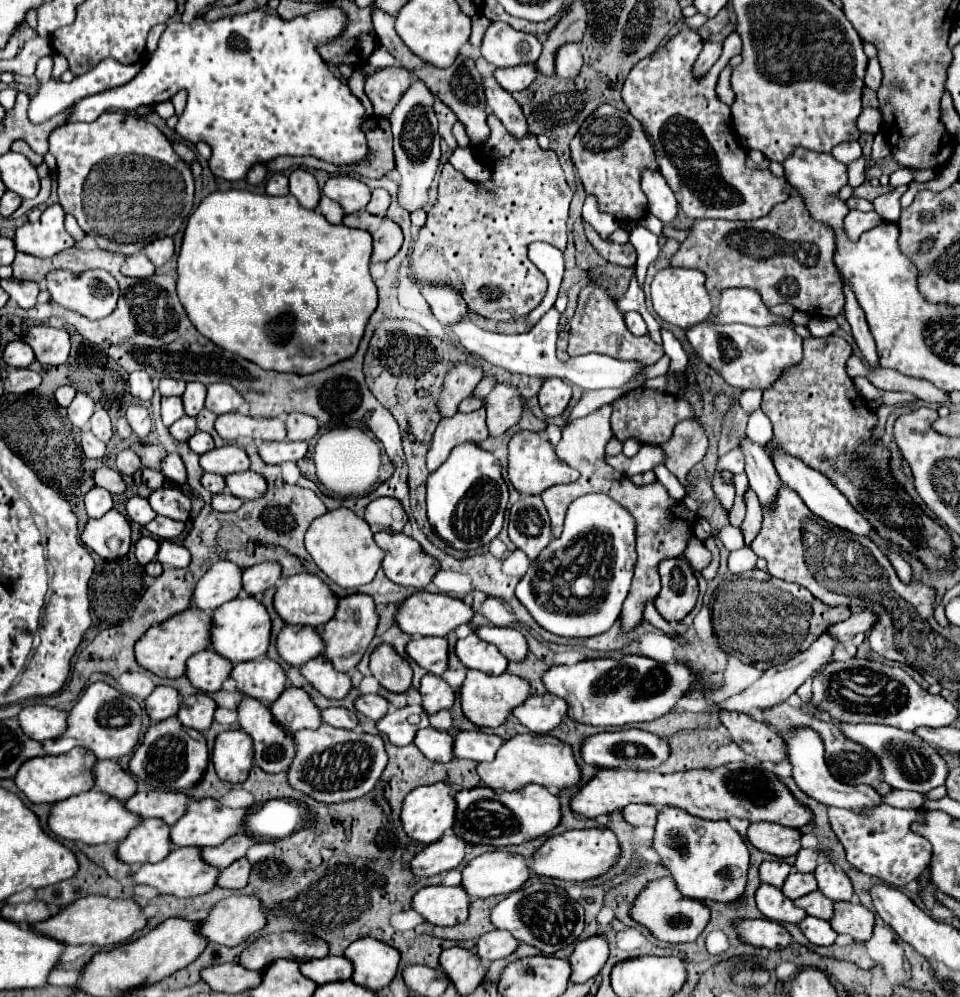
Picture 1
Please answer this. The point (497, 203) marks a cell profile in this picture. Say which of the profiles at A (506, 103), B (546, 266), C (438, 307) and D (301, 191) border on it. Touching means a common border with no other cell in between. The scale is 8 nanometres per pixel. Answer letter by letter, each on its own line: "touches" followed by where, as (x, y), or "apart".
A: touches (505, 127)
B: touches (539, 268)
C: touches (449, 286)
D: apart

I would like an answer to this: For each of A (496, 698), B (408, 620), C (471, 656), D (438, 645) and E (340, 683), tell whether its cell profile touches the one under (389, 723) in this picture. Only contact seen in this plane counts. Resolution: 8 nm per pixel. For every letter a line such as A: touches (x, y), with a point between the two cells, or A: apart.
A: apart
B: apart
C: apart
D: apart
E: apart

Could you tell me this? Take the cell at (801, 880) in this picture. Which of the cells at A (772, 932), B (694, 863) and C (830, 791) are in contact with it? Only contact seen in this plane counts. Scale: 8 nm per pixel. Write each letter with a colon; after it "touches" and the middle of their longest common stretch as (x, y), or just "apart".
A: apart
B: apart
C: apart

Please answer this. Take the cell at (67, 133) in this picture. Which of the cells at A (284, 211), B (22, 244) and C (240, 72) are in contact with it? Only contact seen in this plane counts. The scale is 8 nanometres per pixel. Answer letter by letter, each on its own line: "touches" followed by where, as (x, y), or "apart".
A: touches (187, 217)
B: touches (62, 207)
C: touches (100, 114)

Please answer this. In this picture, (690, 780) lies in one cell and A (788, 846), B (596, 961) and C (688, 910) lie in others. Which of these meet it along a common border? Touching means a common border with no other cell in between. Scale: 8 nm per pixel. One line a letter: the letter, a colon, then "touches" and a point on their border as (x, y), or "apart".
A: touches (778, 822)
B: apart
C: apart

